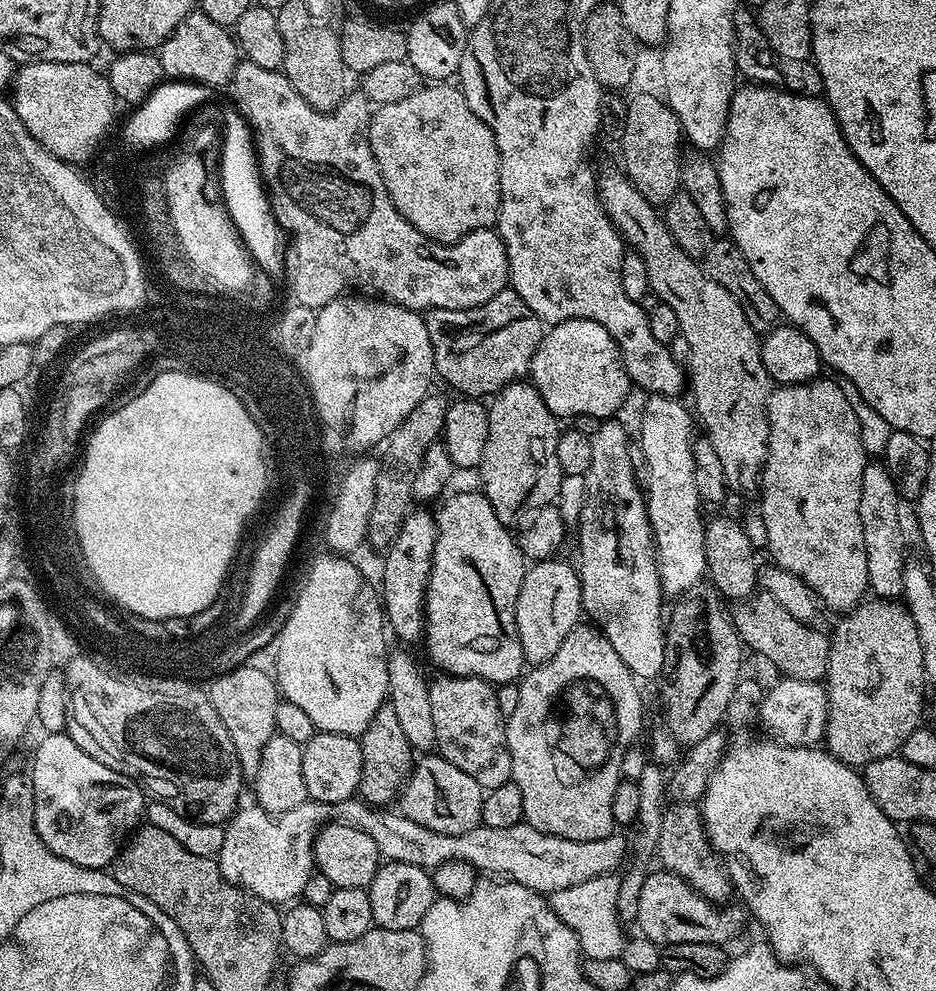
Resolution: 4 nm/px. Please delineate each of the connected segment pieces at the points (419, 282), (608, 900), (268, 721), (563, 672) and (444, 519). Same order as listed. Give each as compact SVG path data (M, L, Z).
M241 59L240 63L237 64L230 81L231 88L233 100L231 103L234 105L235 110L241 113L245 122L251 128L252 134L255 136L255 148L259 156L260 175L263 177L263 183L267 189L272 213L276 216L281 229L287 235L288 232L292 235L292 248L283 257L282 272L288 275L288 278L286 278L287 283L296 287L295 292L292 294L298 298L298 302L302 306L316 307L317 304L322 304L324 301L336 300L340 296L345 295L349 290L367 290L377 297L391 300L393 304L400 304L403 308L409 308L412 312L423 314L429 308L466 310L474 306L482 306L482 302L490 302L490 298L494 298L494 294L498 294L504 288L509 287L506 246L495 227L474 230L470 234L463 236L460 240L454 241L453 244L440 244L436 240L431 240L426 234L419 232L414 225L406 222L406 218L402 218L402 214L396 209L394 202L390 198L390 194L386 190L386 182L382 178L380 167L374 158L374 150L370 150L368 121L372 118L373 109L370 107L370 101L367 96L363 94L355 94L356 96L349 95L346 100L346 109L348 108L348 192L340 192L340 168L336 165L340 160L340 120L336 117L336 114L332 112L319 112L317 108L310 106L310 102L306 102L306 98L302 98L302 94L298 94L298 90L294 90L290 78L285 76L281 69L266 70L263 66L254 66L254 62L246 59Z
M609 874L590 878L578 886L551 893L550 903L554 914L574 930L580 943L581 953L587 959L620 958L624 949L626 933L620 925L620 880L619 875Z
M241 666L220 674L211 681L212 685L207 685L206 691L214 710L218 710L218 718L222 718L222 726L226 726L230 734L230 742L234 742L245 777L254 778L258 766L262 766L262 750L266 750L266 742L277 735L274 710L278 710L282 697L269 673L267 676L260 668L248 667Z
M588 622L577 624L574 630L570 630L570 634L566 634L565 640L562 642L562 646L558 646L558 654L554 654L554 658L544 661L543 664L537 664L531 670L523 673L522 679L519 681L518 706L514 710L514 714L507 716L504 730L512 759L511 783L516 784L518 790L522 790L523 823L534 826L534 830L542 830L546 834L554 834L558 838L570 838L578 842L590 842L613 835L612 807L614 806L614 794L622 782L620 767L626 751L624 736L636 736L644 728L644 700L640 697L638 685L640 684L637 678L632 675L626 663L622 662L607 638L597 627Z
M483 491L476 492L456 492L444 505L440 512L435 513L436 517L436 541L434 542L434 554L432 555L432 565L428 575L428 585L424 591L424 630L422 639L428 647L428 656L440 667L441 673L450 676L476 676L480 680L487 680L489 684L510 684L521 679L526 668L526 661L522 654L522 642L518 642L518 630L516 629L516 603L518 594L522 590L522 578L526 571L526 561L520 549L517 537L510 533L509 525L503 524L490 502L485 498Z

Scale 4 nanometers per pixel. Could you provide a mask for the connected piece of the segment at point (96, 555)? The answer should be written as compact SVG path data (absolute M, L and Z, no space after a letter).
M166 372L154 378L152 388L148 389L148 392L146 392L144 396L141 396L134 404L131 404L131 407L124 408L124 411L120 412L120 415L116 415L112 417L111 420L108 420L108 422L100 428L99 432L97 432L96 439L92 441L87 468L84 469L84 475L82 475L80 479L79 491L77 493L76 518L79 521L80 538L84 543L84 551L87 552L87 559L90 561L91 568L94 569L93 577L97 587L107 590L116 596L118 600L123 600L124 604L127 604L130 608L134 608L137 612L147 613L148 616L168 616L177 613L180 617L190 617L210 607L210 605L220 597L222 589L225 587L225 581L230 575L230 569L234 564L232 555L235 554L236 543L240 540L240 527L242 527L252 515L257 515L258 510L255 507L255 502L256 499L259 499L261 490L266 487L267 463L266 458L264 458L264 451L266 451L266 445L262 438L262 434L258 430L254 418L250 418L246 406L239 398L228 395L223 389L216 388L213 384L207 384L206 378L202 378L194 372Z

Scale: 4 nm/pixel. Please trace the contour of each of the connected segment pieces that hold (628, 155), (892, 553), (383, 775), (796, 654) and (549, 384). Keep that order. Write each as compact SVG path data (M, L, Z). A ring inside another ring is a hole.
M640 90L636 97L627 101L628 109L625 118L625 133L618 141L618 148L624 155L624 165L622 171L627 176L628 181L646 198L650 203L663 206L674 193L682 188L682 159L680 160L680 140L682 144L682 133L680 123L674 114L674 110L665 103L663 99L654 93Z
M870 462L862 470L862 498L858 498L858 518L862 522L862 542L866 546L866 578L873 597L882 600L899 601L904 595L904 583L902 582L902 570L906 553L904 553L904 520L900 517L900 511L906 507L903 496L898 494L898 488L890 478L890 474L884 468L883 463Z
M385 703L370 718L370 726L358 738L362 746L362 778L360 779L359 799L373 806L388 806L399 797L404 790L404 783L412 774L414 767L414 750L410 742L406 742L406 733L402 730L394 706Z
M753 594L747 600L733 603L730 608L732 625L741 641L748 644L764 660L769 660L780 671L781 677L802 682L821 683L828 675L828 641L811 623L794 618L786 606L774 602L774 598Z
M567 320L551 325L532 359L530 382L557 418L593 416L603 421L615 417L627 402L630 389L624 359L614 338L593 320Z

